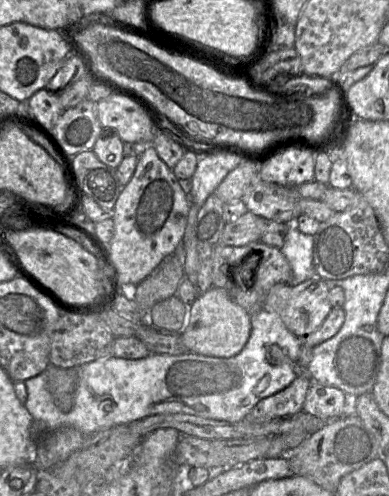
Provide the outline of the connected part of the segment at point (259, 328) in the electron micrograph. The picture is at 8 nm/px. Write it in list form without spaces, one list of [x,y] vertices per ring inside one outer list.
[[[264,309],[252,313],[251,333],[244,348],[230,358],[218,358],[195,353],[181,355],[150,354],[144,359],[123,359],[109,356],[105,359],[78,366],[77,388],[74,406],[70,412],[62,412],[55,405],[48,389],[46,372],[24,381],[28,397],[25,408],[34,421],[46,424],[50,432],[62,428],[75,428],[85,435],[91,435],[118,425],[128,425],[149,416],[184,413],[202,418],[235,423],[245,418],[262,399],[269,397],[287,386],[297,377],[292,365],[271,365],[267,361],[267,345],[278,345],[292,362],[301,355],[301,338],[291,333],[277,313]]]

